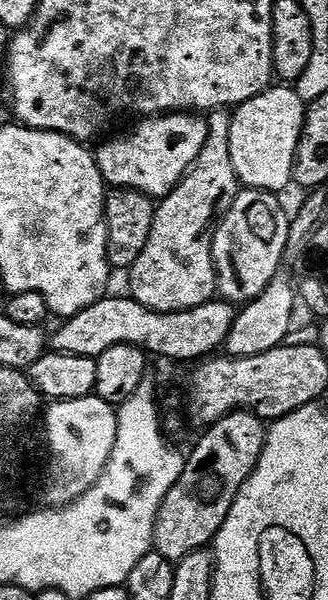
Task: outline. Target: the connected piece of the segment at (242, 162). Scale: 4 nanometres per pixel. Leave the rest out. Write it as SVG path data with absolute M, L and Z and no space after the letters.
M289 85L274 86L232 112L231 161L242 188L281 193L288 183L294 182L293 169L305 128L307 103L293 91L296 90Z

